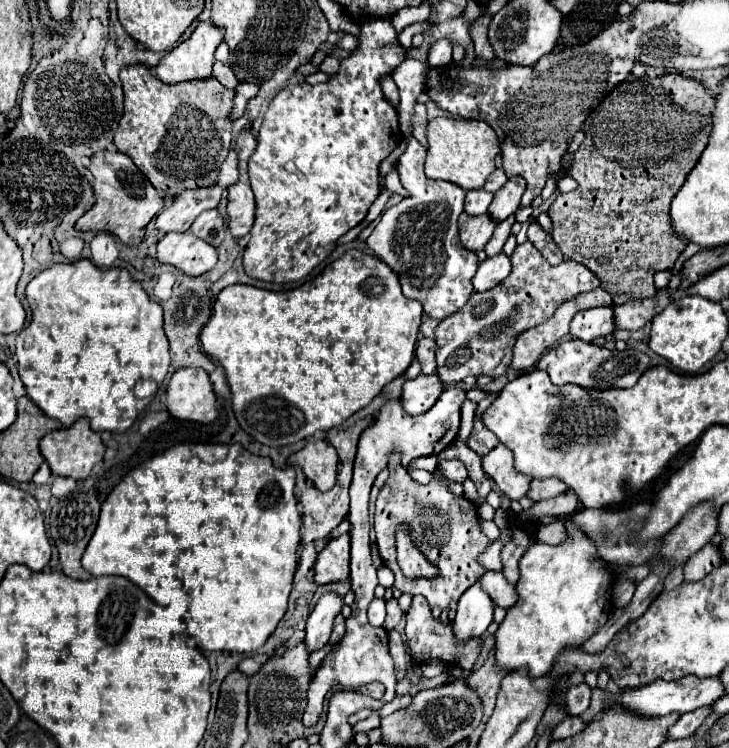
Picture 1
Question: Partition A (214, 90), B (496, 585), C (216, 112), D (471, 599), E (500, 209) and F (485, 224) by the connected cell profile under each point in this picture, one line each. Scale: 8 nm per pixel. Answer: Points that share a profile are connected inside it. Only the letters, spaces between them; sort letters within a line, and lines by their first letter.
A C
B
D
E
F

